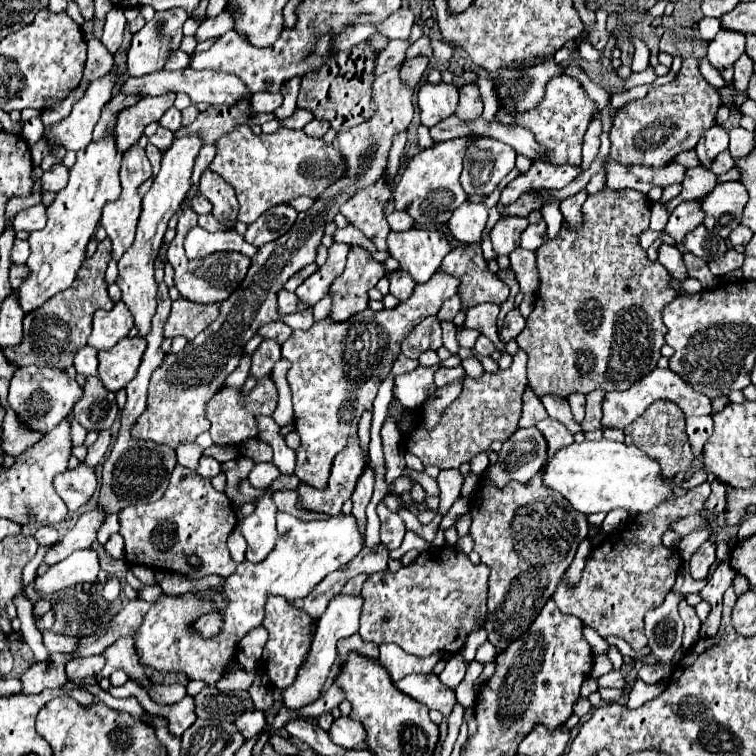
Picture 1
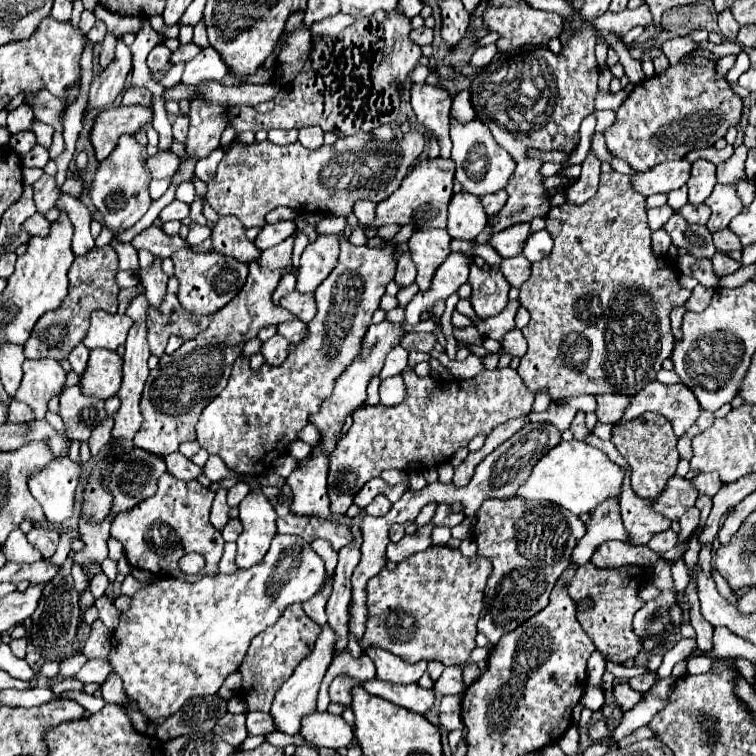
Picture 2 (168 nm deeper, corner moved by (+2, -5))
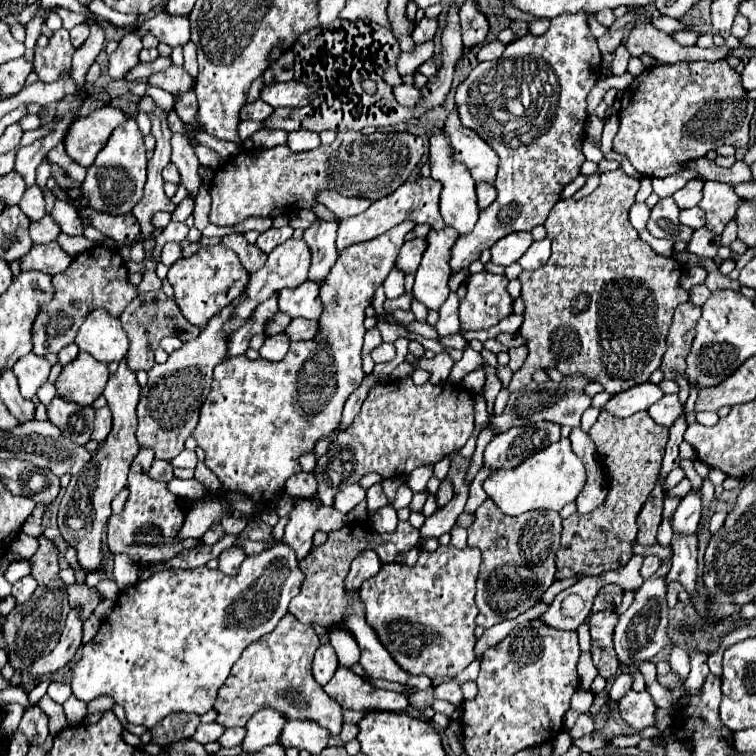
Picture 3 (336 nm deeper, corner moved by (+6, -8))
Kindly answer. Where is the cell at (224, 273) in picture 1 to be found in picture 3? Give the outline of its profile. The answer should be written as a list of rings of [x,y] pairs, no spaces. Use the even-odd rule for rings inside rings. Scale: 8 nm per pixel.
[[[224,246],[200,248],[190,258],[180,258],[170,266],[168,282],[174,286],[174,300],[184,312],[184,318],[194,326],[206,326],[206,322],[216,316],[224,306],[236,300],[250,280],[248,270],[240,264],[238,256]]]

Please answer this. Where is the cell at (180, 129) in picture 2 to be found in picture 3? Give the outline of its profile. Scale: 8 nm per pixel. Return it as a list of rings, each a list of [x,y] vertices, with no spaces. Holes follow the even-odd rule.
[[[180,132],[172,134],[172,164],[176,164],[176,168],[180,170],[182,184],[186,186],[188,194],[194,196],[200,188],[200,178],[198,178],[200,164],[194,156],[194,150],[192,150],[186,134],[180,134]]]

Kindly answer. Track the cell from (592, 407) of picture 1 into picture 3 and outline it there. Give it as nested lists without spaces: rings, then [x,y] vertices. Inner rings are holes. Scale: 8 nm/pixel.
[[[644,382],[644,384],[636,386],[636,388],[630,388],[626,392],[614,394],[604,404],[604,410],[606,412],[612,412],[612,416],[616,416],[616,418],[626,418],[626,416],[632,416],[634,412],[648,410],[662,396],[664,396],[664,392],[656,384]]]

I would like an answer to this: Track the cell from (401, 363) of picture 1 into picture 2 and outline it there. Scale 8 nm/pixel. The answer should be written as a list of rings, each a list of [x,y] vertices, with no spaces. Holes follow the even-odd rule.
[[[512,367],[482,371],[472,379],[454,379],[450,383],[440,383],[432,377],[420,379],[414,371],[404,371],[402,377],[406,401],[392,407],[378,403],[358,409],[354,425],[330,453],[328,497],[332,513],[346,513],[360,487],[372,477],[380,477],[384,469],[410,473],[438,467],[440,463],[450,461],[458,447],[466,447],[474,435],[488,435],[496,425],[530,413],[534,403],[534,395]]]

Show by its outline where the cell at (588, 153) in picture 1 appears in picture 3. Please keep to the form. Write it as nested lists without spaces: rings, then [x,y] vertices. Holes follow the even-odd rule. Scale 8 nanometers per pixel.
[[[490,272],[472,274],[468,278],[468,294],[460,302],[460,326],[464,330],[486,330],[498,324],[502,318],[506,318],[512,312],[512,298],[506,286],[508,278],[504,274],[490,274]]]

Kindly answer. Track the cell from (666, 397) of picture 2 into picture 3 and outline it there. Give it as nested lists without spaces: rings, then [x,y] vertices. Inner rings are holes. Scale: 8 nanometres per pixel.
[[[664,394],[656,404],[648,408],[648,414],[660,426],[666,426],[666,428],[670,428],[680,418],[680,412],[684,412],[684,404],[680,402],[678,394]]]

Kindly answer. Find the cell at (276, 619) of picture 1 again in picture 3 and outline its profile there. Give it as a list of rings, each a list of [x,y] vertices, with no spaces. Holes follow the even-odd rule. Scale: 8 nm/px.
[[[288,612],[270,634],[264,634],[260,640],[252,642],[234,664],[228,682],[220,688],[218,700],[214,704],[218,710],[216,722],[224,724],[226,728],[246,726],[254,712],[262,708],[274,708],[290,720],[314,720],[328,728],[332,736],[338,736],[342,728],[342,708],[332,702],[332,698],[320,684],[316,684],[312,676],[312,658],[318,646],[318,634]]]

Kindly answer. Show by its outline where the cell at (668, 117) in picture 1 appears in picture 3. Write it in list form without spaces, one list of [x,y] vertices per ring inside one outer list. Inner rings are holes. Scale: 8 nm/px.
[[[726,60],[650,66],[624,90],[618,112],[620,130],[614,138],[614,150],[628,156],[642,176],[664,178],[678,172],[682,162],[706,156],[708,150],[716,150],[722,144],[742,148],[748,142],[748,126],[754,112],[754,100],[744,102],[744,98],[746,90],[740,84],[740,74],[736,74]]]

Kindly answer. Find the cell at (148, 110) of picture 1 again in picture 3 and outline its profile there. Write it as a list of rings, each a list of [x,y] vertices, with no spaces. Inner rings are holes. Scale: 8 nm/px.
[[[104,106],[100,110],[90,112],[88,116],[80,116],[64,138],[68,156],[84,168],[92,166],[98,152],[108,142],[112,130],[124,120],[128,120],[126,112],[114,106]]]

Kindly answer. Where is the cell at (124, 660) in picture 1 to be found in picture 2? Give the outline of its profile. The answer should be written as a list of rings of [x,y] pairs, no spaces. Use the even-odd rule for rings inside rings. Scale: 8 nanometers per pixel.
[[[98,597],[96,599],[96,609],[100,611],[100,621],[108,627],[108,629],[116,629],[116,625],[118,625],[118,615],[120,615],[120,611],[106,599],[106,597]]]

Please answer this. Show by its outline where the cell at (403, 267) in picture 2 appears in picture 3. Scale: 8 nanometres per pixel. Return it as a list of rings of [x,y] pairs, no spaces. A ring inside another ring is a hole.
[[[414,238],[410,242],[404,242],[400,256],[396,260],[396,268],[404,274],[414,274],[418,270],[418,264],[422,260],[422,254],[426,250],[426,240],[424,238]]]

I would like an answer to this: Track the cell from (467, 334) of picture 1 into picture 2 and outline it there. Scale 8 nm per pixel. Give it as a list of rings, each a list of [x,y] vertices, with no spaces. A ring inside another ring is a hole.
[[[510,301],[506,305],[506,309],[494,317],[488,317],[488,319],[482,319],[478,323],[478,331],[482,337],[490,337],[490,339],[496,339],[496,341],[502,341],[504,335],[510,331],[510,329],[516,329],[514,325],[514,315],[518,311],[520,303],[518,301]]]

